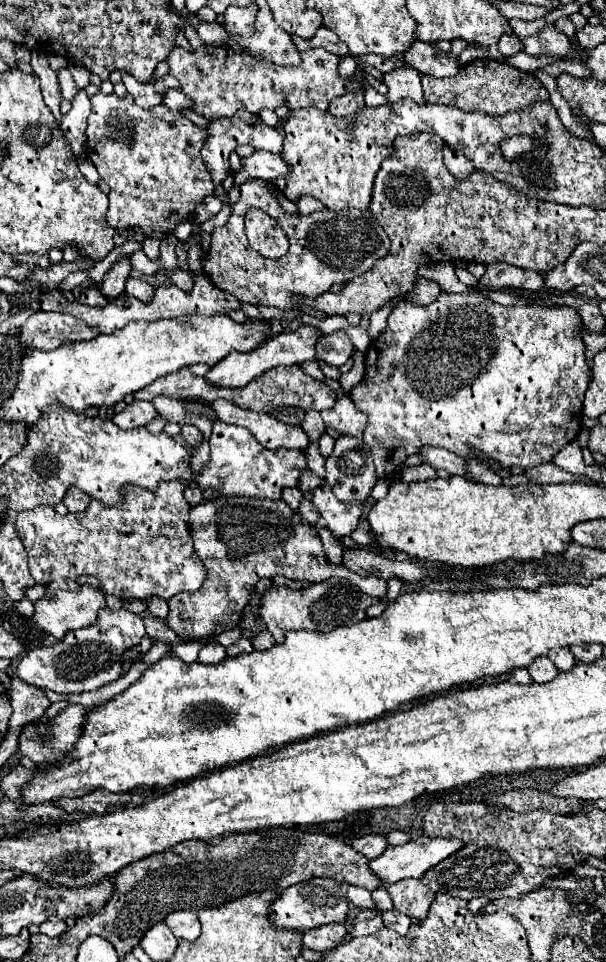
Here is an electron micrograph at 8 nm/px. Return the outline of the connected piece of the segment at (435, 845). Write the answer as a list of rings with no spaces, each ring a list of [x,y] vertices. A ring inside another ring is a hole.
[[[420,836],[402,846],[388,846],[384,854],[368,862],[368,868],[382,880],[384,886],[388,886],[404,878],[422,876],[462,846],[464,844],[460,844],[460,840]]]

